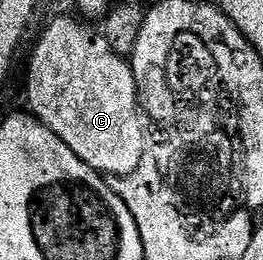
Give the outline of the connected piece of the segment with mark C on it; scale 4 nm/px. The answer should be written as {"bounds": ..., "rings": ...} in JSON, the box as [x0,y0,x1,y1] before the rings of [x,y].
{"bounds":[27,17,144,179],"rings":[[[57,17],[42,31],[37,53],[29,57],[27,109],[63,143],[75,143],[75,155],[87,167],[113,179],[128,177],[143,157],[144,143],[133,65],[111,49],[101,31],[93,33],[91,26],[84,25],[89,23],[81,21]]]}

